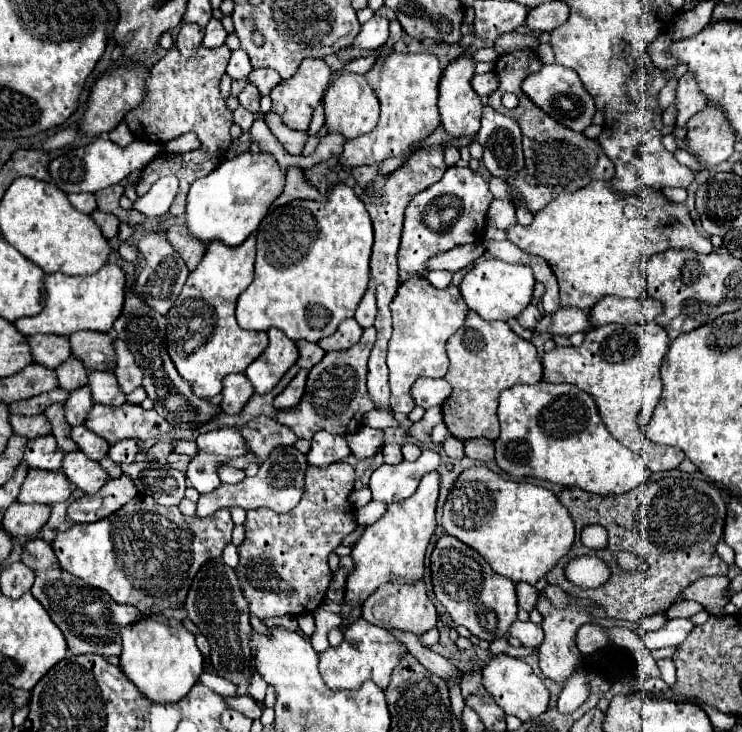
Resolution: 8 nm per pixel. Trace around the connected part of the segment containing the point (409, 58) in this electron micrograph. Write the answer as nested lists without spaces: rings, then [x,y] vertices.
[[[398,54],[378,56],[376,66],[366,74],[370,86],[380,100],[378,130],[372,130],[360,138],[346,140],[338,163],[342,167],[372,166],[388,158],[406,154],[414,144],[426,140],[438,126],[438,82],[442,76],[440,62],[434,54]]]

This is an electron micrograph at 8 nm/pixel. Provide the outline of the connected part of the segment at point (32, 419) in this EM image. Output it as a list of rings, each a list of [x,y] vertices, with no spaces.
[[[38,414],[38,416],[10,416],[10,426],[16,434],[20,434],[28,440],[50,434],[50,424],[46,422],[44,414]]]

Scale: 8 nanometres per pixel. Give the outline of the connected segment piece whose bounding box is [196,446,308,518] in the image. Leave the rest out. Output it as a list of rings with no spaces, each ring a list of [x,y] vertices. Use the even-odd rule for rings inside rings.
[[[276,446],[270,452],[270,458],[266,462],[262,462],[260,470],[256,476],[252,478],[244,478],[244,482],[238,484],[220,484],[216,490],[202,494],[198,500],[198,510],[196,516],[204,518],[214,514],[218,508],[234,508],[234,506],[242,506],[244,510],[250,508],[270,508],[276,512],[290,512],[302,498],[304,494],[304,472],[308,468],[306,456],[294,448],[294,446]]]

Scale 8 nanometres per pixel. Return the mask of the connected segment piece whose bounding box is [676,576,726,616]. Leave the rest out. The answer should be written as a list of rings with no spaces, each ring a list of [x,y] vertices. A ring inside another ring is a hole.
[[[704,576],[698,578],[696,582],[692,582],[692,586],[688,586],[686,590],[682,590],[682,594],[678,594],[676,602],[680,600],[696,600],[700,602],[710,614],[724,614],[722,608],[726,604],[724,598],[726,586],[724,586],[724,578],[720,576]]]

